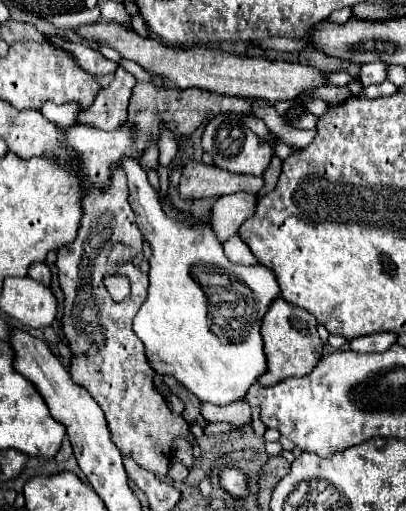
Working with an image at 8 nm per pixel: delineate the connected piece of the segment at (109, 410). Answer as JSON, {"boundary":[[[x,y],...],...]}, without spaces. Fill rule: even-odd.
{"boundary":[[[111,165],[111,179],[107,187],[97,189],[87,181],[83,197],[83,217],[73,243],[57,249],[59,285],[65,297],[63,303],[63,331],[69,339],[69,347],[75,353],[71,361],[71,379],[85,387],[97,405],[103,409],[111,439],[119,447],[123,457],[135,459],[143,469],[157,477],[167,475],[171,461],[173,437],[185,435],[191,441],[189,425],[181,415],[173,415],[165,405],[163,395],[153,385],[155,371],[147,363],[145,345],[133,331],[133,317],[147,297],[149,279],[133,263],[125,263],[125,269],[107,265],[107,253],[111,243],[121,241],[127,245],[129,255],[137,255],[143,245],[143,235],[135,223],[135,215],[129,207],[129,187],[123,169]],[[107,275],[125,275],[131,283],[131,295],[123,301],[113,301],[107,293],[103,279]]]}

